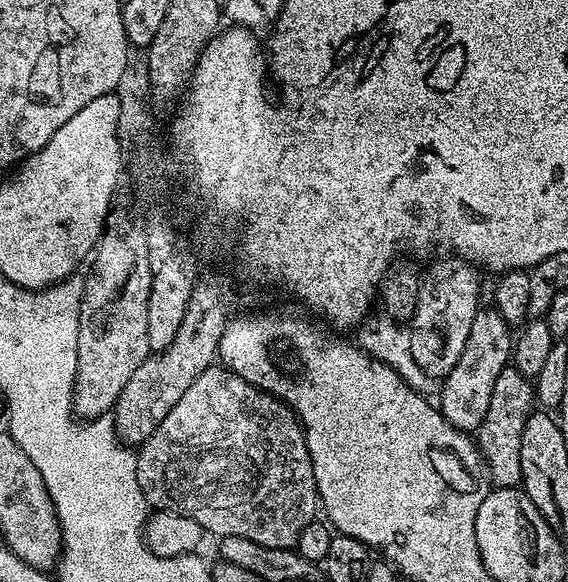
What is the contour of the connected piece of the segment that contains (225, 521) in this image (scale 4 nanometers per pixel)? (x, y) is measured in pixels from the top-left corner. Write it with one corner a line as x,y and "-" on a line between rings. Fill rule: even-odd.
223,366
208,368
194,382
190,382
190,390
178,398
178,403
166,418
150,434
145,444
139,445
136,458
136,473
138,474
138,486
142,486
142,494
148,499
153,509
161,512
177,512
186,518
194,518
198,526
202,526
205,533
216,535
216,538
237,536
238,538
250,538
250,542
258,542
262,546
278,546
279,548
291,548
297,543
303,528
318,516
318,497
316,495
316,483
314,482
314,466
310,462
310,450
306,446
304,427
300,420
292,412
288,405
281,402
277,396
271,396
269,392
263,392
261,388
255,388
246,378
234,374

